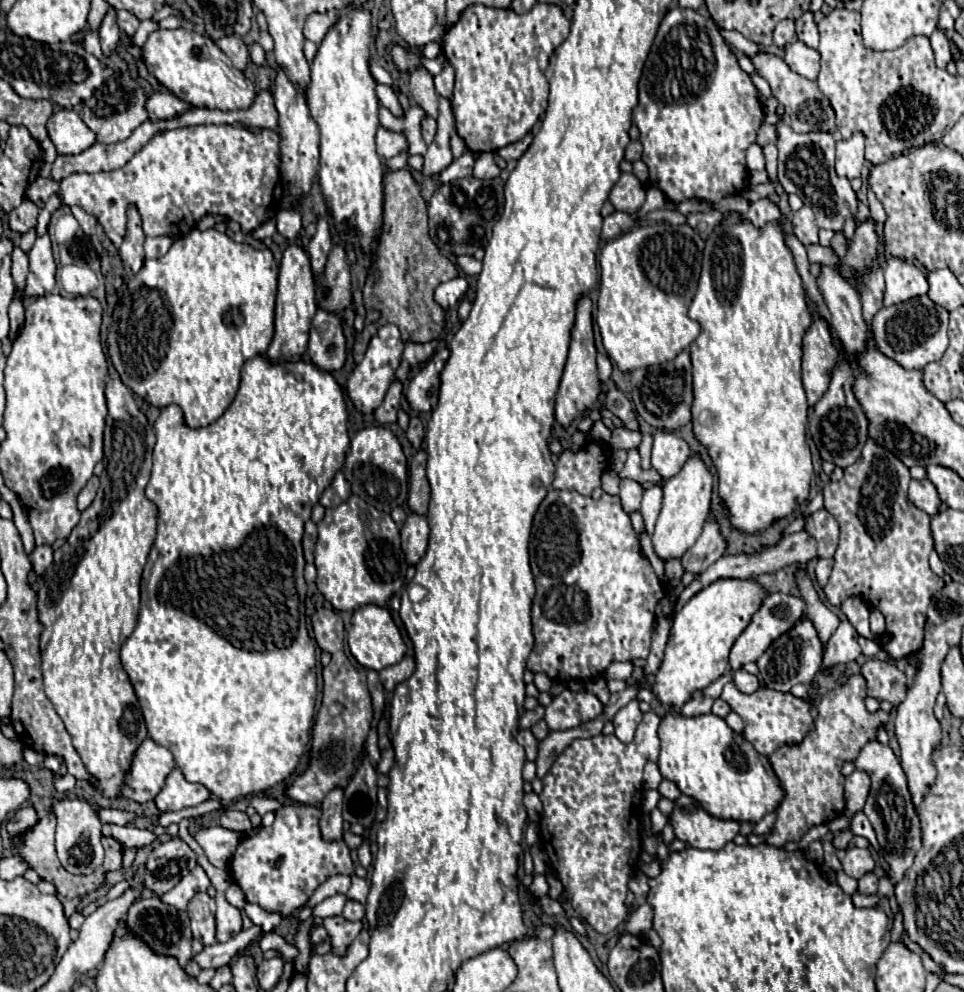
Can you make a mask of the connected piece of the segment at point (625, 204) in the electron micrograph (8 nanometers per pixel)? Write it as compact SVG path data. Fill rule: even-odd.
M622 174L610 192L610 202L616 210L634 214L646 202L646 186L634 174Z

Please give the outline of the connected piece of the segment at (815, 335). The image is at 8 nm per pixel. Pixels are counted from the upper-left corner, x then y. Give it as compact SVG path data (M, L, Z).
M814 318L812 326L804 334L804 358L802 358L802 384L808 396L808 404L814 406L828 390L830 372L838 357L826 320Z

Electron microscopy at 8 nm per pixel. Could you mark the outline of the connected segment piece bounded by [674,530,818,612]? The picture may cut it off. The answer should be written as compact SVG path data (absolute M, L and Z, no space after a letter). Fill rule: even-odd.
M796 532L796 534L790 534L790 536L784 536L780 540L780 544L764 550L764 552L756 552L756 554L736 554L736 556L722 556L720 560L716 560L708 570L704 570L688 588L682 590L682 594L678 596L678 602L674 606L674 612L678 612L696 592L700 592L704 586L708 586L710 582L718 580L718 578L756 578L760 574L774 574L778 570L782 570L784 566L788 564L806 564L806 562L812 562L816 560L818 554L816 554L816 542L814 538L808 534L808 532Z

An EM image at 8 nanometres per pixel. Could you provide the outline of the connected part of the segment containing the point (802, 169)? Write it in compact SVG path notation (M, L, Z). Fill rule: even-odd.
M782 120L776 122L778 126L778 180L786 192L794 192L802 198L806 206L810 206L816 214L816 224L826 230L842 232L842 226L848 216L856 212L856 194L848 182L848 178L840 178L834 170L834 150L836 140L834 134L828 132L808 132L798 134L788 128Z

